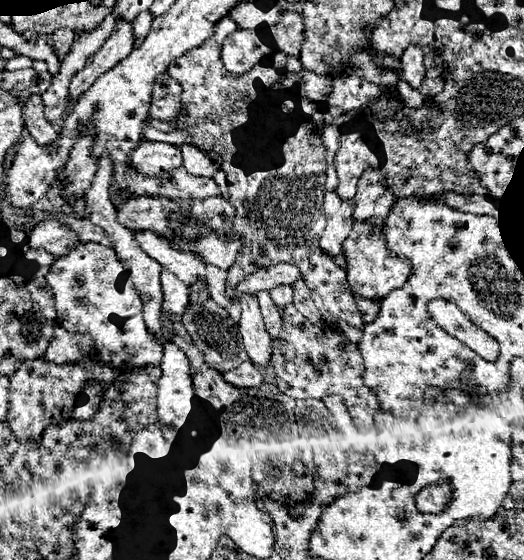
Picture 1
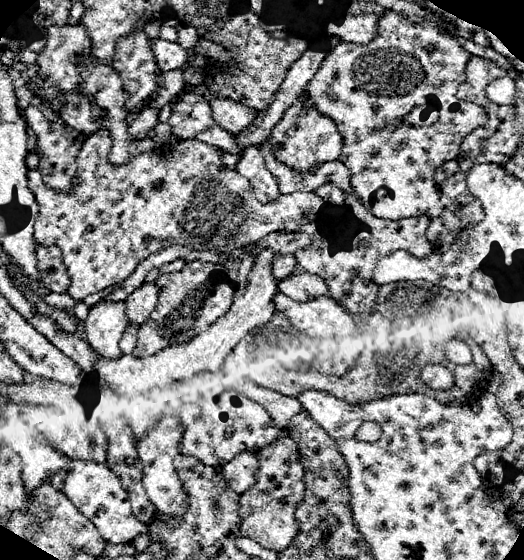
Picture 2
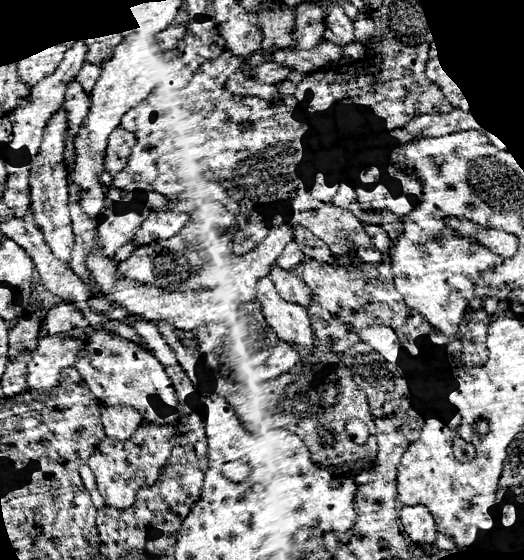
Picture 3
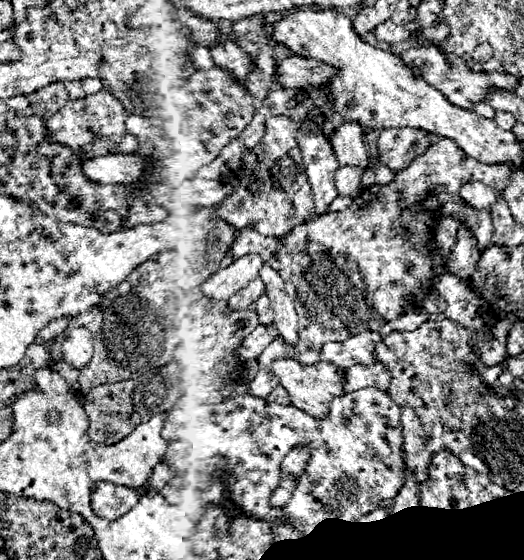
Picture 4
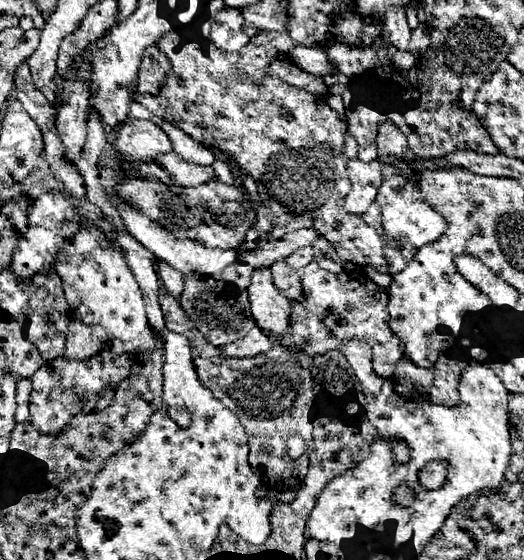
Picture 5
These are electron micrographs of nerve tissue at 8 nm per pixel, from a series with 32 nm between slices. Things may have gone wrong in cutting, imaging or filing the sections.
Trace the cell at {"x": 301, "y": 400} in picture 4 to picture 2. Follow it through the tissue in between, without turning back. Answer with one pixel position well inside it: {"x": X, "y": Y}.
{"x": 301, "y": 140}

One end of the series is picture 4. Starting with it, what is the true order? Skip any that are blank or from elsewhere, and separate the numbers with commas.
4, 1, 5, 3, 2

